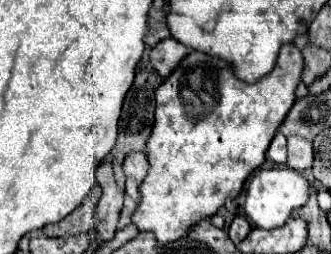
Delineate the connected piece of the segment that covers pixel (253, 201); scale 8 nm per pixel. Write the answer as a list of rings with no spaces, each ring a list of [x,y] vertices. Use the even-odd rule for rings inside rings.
[[[275,167],[275,169],[259,171],[249,181],[245,213],[261,229],[281,227],[285,225],[285,221],[291,217],[295,209],[301,209],[309,201],[309,189],[311,189],[311,183],[299,171],[293,171],[289,167]]]

